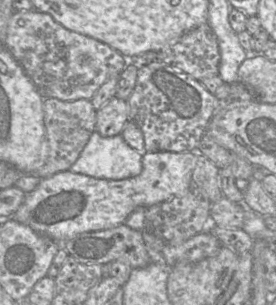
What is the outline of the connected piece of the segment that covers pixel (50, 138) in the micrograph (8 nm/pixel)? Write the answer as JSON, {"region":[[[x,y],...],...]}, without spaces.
{"region":[[[46,98],[44,110],[44,140],[48,145],[48,158],[41,167],[33,169],[27,175],[46,178],[59,172],[67,171],[78,159],[95,130],[96,110],[88,99],[62,101],[56,98]]]}

